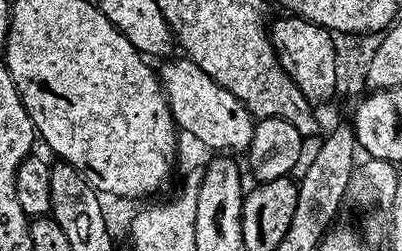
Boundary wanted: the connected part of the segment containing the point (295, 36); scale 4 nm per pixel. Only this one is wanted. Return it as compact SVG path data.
M284 16L277 23L268 27L269 38L273 41L273 50L277 54L279 64L286 72L289 73L289 78L296 84L302 96L307 101L314 104L325 104L330 101L332 95L338 93L336 88L336 46L333 43L334 35L330 31L324 30L319 24L308 22L305 18L296 16Z

